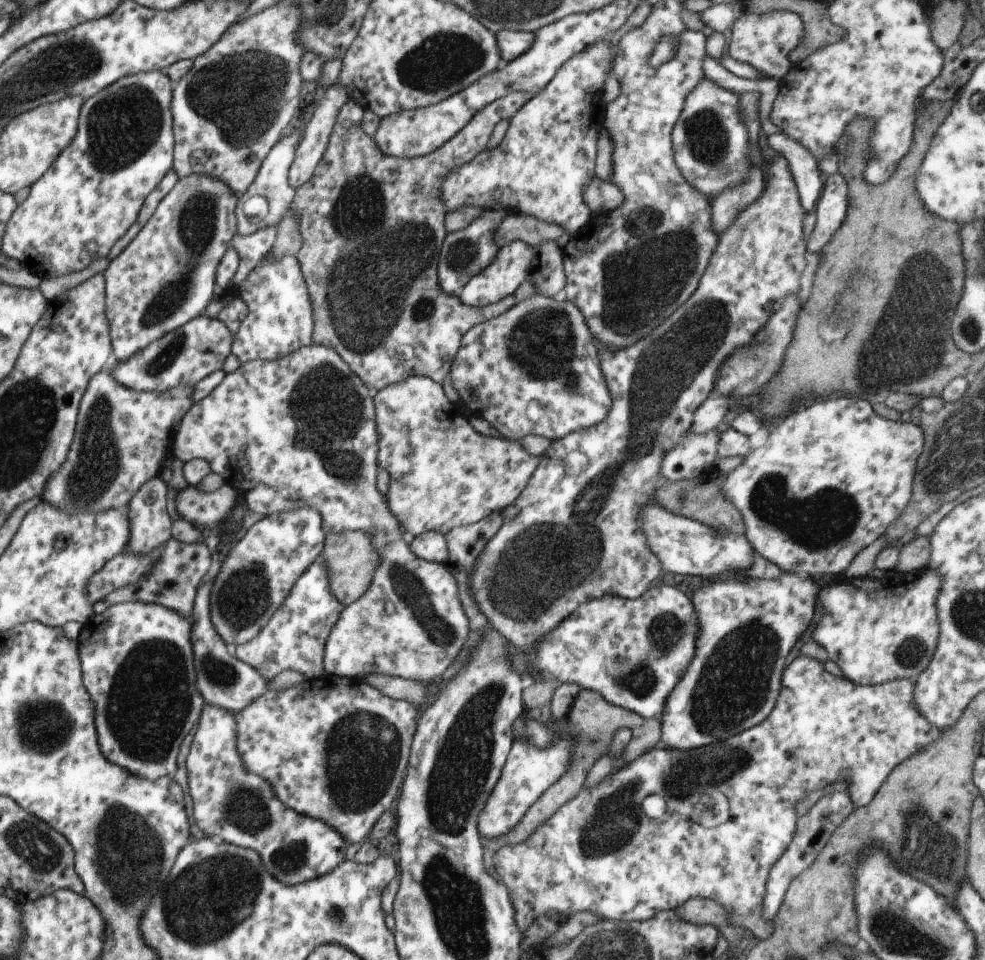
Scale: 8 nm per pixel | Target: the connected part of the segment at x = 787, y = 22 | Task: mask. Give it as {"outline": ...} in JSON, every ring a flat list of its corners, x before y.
{"outline":[[775,8,769,13,760,14,745,10,727,32,728,42,725,53,738,62,746,62,756,68,762,79,784,80,786,75,790,75,793,66,793,62,789,59,790,53,801,43,804,35,805,26,798,13,783,8]]}

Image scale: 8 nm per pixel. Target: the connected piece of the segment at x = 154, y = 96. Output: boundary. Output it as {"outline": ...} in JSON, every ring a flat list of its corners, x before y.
{"outline":[[158,70,119,78,90,97,88,106,84,106,84,118,79,118,80,138,60,153,54,164,30,186,28,198,18,203,7,225,1,251,43,277,69,275,106,256,134,224,146,196,172,166,175,136,172,136,170,100,173,100,170,78]]}

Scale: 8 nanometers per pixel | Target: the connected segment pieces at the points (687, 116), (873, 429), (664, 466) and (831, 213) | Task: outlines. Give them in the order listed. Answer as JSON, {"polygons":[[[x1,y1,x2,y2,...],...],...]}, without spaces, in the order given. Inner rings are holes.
{"polygons":[[[704,77,686,97,682,112,673,125,671,141,674,160,682,176,710,202,722,190,742,186,752,170,749,130,741,113,738,94]],[[830,398,816,402,804,410,798,410,784,418,780,426,772,429,766,443,755,450,736,470,727,474,722,487,723,495,732,501,742,513,745,524,745,537,756,553,779,566,782,572,810,576,842,576,860,550,870,546,878,537,885,534,890,522,894,522,911,499,913,482,920,455,923,453,925,434,920,426,905,422,885,419,876,414,872,405,865,400,850,398]],[[715,430,705,433,686,431,680,440,664,455,659,472,668,481,691,481,693,478,702,476,703,472,713,466,714,458,717,456,717,445,719,434]],[[832,173,822,186,822,196,816,205,816,226,808,244,826,244,842,226,848,208,848,187,842,173]]]}

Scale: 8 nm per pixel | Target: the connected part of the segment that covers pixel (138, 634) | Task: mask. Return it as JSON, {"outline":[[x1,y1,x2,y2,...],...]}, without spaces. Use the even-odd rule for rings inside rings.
{"outline":[[128,601,90,615,77,638,82,655,83,683,95,701,103,754,113,763,151,781,176,772,178,748,186,734,199,724,200,712,203,712,205,700,198,689,191,643,192,622,170,607]]}

